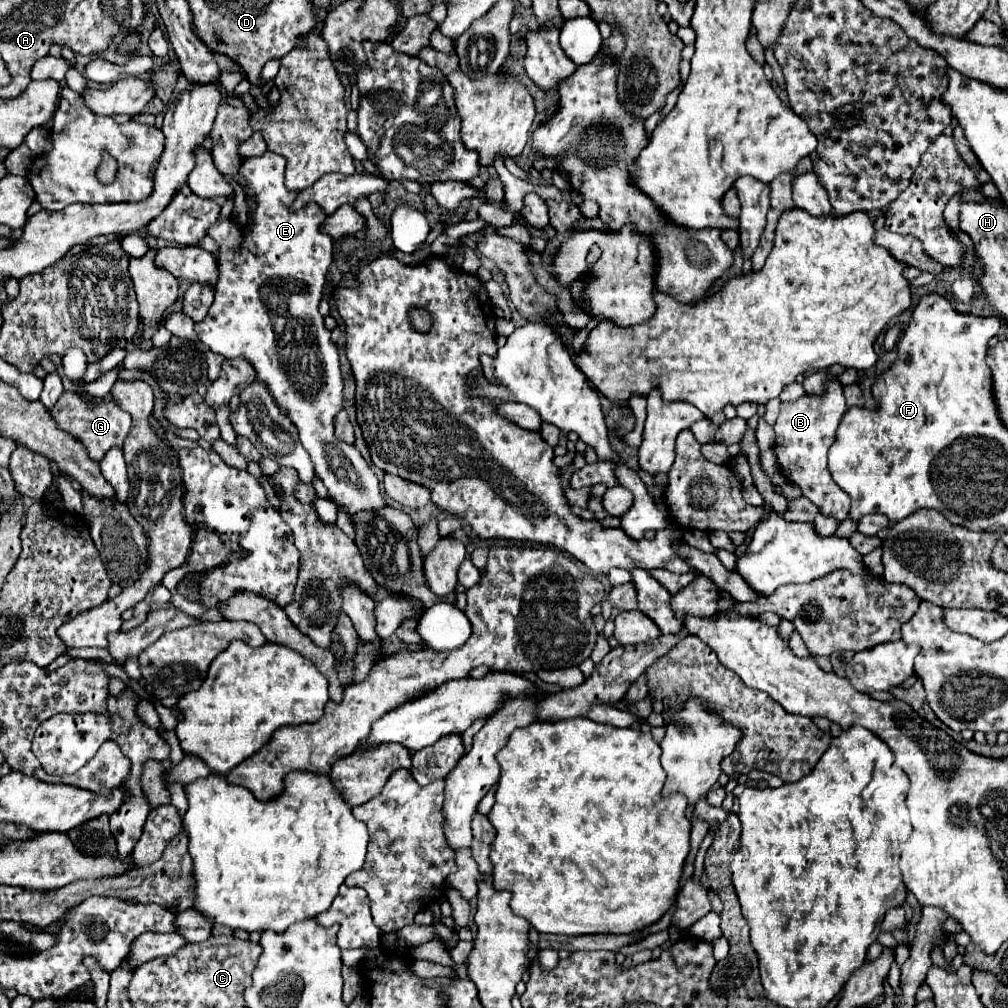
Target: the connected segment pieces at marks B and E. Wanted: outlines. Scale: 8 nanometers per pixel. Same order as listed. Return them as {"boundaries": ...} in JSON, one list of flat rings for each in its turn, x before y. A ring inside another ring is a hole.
{"boundaries":[[[837,378,825,384,821,394,803,394,795,402,783,402,775,424,775,454,785,478,797,484,805,498,819,506,821,514,831,514,837,520,845,520,849,514,849,494,845,494,831,478,827,470,827,450,835,440,835,430,847,410,843,386]],[[265,152,263,156,259,158,245,158,241,168,239,168,239,176,245,180,245,186,251,190,251,202,255,204,253,210,249,212,249,220,247,220,247,228,239,230,237,224,233,224,229,218,219,218,211,228,209,228,209,236,219,244,219,256,217,256,217,262,219,262,219,272,221,272,221,278,219,278,219,284,217,284,217,290,215,290,215,300,209,308,209,314,205,316,203,322,195,324,195,332,199,336,199,340,209,348,213,350,215,354,221,354,225,358,245,358,249,364,253,364,255,372,257,372,257,380,263,382,269,390,269,394,273,396,273,400,277,402,277,406,287,414,287,418,295,424,295,428,299,430,299,440,303,444,303,448,309,452,311,456,311,462,315,466,315,474,323,480,325,488,329,490,331,498,335,504,343,506,349,514,349,518,353,518,355,512,359,510,379,510,381,506,385,506,385,500,379,492,379,482,377,482,377,476,375,472,371,470,371,466,365,462,365,458,359,454,359,450,353,446,353,444,345,444,345,442,339,442,335,432,333,432,333,418,337,416,337,410,343,408,343,376,341,376,341,366,339,366,339,348,337,344,331,340,331,332,325,328,323,324,323,316,319,314,319,302,321,302,321,296,323,296,323,286,327,282,327,270,329,266,333,264,333,238,329,238,329,234,325,234,321,230,321,222,325,222,327,214,319,208,319,206,313,206,313,202,309,202,309,206,303,206,301,210,291,210,293,202,295,202,295,196,293,190,285,190,285,158,281,158,279,154,273,154,273,152],[241,234,249,234,251,240,247,240,245,236]]]}

